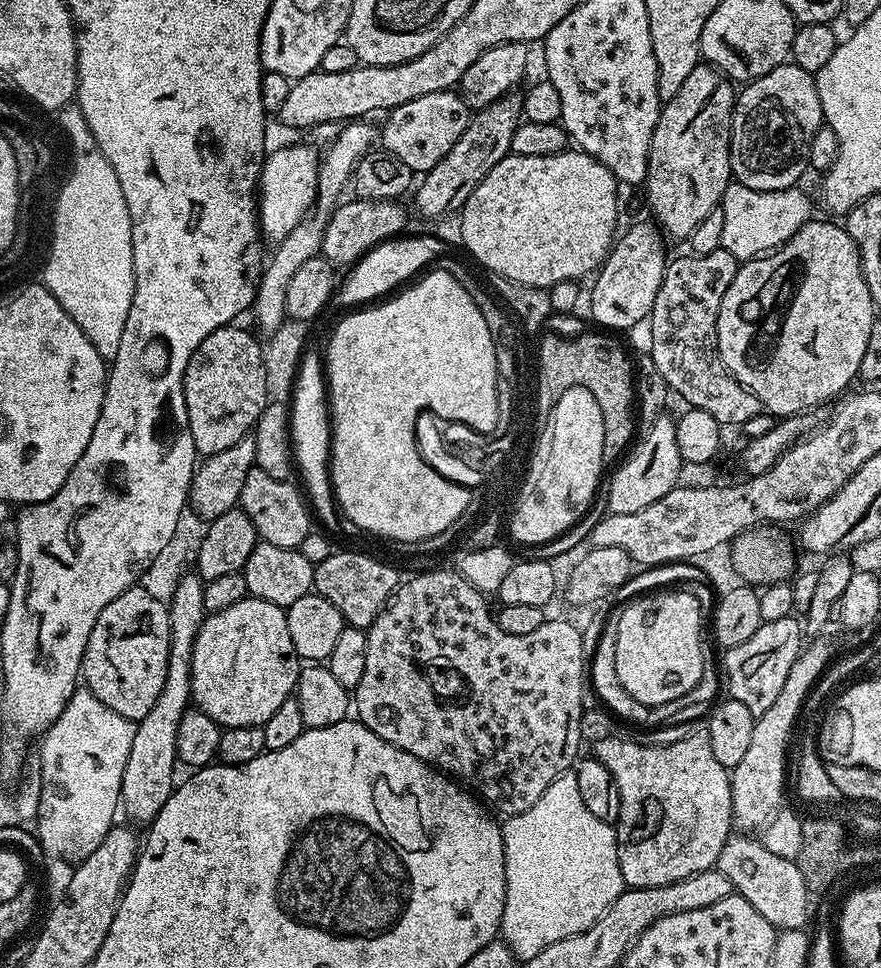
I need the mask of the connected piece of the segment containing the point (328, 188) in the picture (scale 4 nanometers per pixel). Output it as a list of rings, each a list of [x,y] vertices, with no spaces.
[[[348,122],[340,129],[336,139],[327,145],[320,159],[318,170],[318,186],[316,187],[316,203],[313,204],[311,212],[303,216],[286,234],[286,238],[280,240],[276,245],[276,253],[271,253],[270,259],[265,263],[264,270],[260,274],[260,285],[256,291],[256,297],[252,303],[255,327],[265,328],[265,333],[271,334],[286,320],[284,307],[286,306],[286,286],[290,286],[290,278],[298,271],[302,262],[310,262],[320,252],[320,243],[324,237],[324,231],[328,225],[328,219],[332,217],[338,205],[341,203],[340,195],[344,187],[349,187],[353,179],[358,162],[366,153],[373,151],[378,140],[377,125],[368,124],[372,122]]]

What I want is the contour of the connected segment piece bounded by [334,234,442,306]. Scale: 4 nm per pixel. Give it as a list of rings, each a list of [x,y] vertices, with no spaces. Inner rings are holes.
[[[436,234],[407,236],[385,240],[384,243],[372,248],[364,257],[351,265],[347,269],[348,277],[345,280],[343,277],[342,283],[334,293],[335,303],[364,306],[369,302],[379,301],[381,298],[395,293],[401,285],[411,281],[417,274],[423,273],[429,267],[427,264],[439,254],[442,241]]]

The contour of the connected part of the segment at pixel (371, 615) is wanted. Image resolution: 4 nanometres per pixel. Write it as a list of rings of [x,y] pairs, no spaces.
[[[333,551],[332,556],[326,558],[326,562],[315,565],[315,570],[312,583],[315,595],[326,598],[326,602],[330,602],[330,606],[334,606],[334,610],[342,614],[345,625],[350,628],[366,630],[370,627],[402,583],[402,576],[390,565],[383,564],[364,552]]]

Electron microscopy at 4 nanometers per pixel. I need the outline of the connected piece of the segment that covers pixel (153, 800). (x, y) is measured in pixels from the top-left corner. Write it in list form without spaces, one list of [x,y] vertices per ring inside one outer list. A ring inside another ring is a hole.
[[[185,574],[178,582],[171,600],[167,601],[170,654],[166,666],[166,682],[162,682],[162,694],[158,694],[158,702],[150,706],[150,714],[135,721],[134,742],[130,746],[130,755],[126,758],[126,770],[122,770],[122,790],[118,804],[123,815],[125,812],[133,820],[129,821],[136,826],[151,824],[162,806],[166,806],[166,802],[172,797],[174,781],[177,779],[176,768],[178,769],[178,722],[182,722],[184,709],[189,707],[192,699],[192,647],[206,615],[202,602],[204,585],[205,581],[199,575]]]

